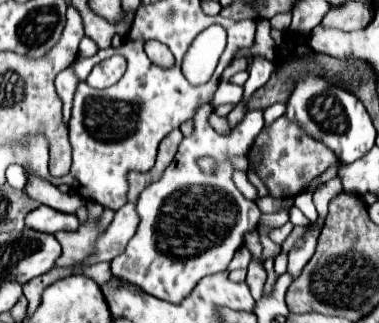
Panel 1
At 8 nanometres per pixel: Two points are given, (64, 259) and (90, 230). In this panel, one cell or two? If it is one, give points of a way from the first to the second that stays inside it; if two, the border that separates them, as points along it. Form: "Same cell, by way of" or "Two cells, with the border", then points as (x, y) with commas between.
Same cell, by way of (78, 246)

